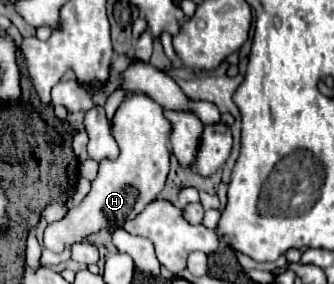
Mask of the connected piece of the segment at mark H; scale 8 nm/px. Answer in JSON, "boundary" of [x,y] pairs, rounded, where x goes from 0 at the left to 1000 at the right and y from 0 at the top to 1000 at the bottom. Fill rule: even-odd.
{"boundary":[[[395,331],[371,345],[335,415],[329,458],[359,514],[353,556],[311,556],[299,570],[293,620],[275,641],[275,669],[246,704],[246,718],[204,739],[204,754],[180,782],[150,789],[132,817],[132,866],[168,894],[186,887],[192,866],[246,852],[263,824],[365,796],[377,775],[419,754],[425,732],[455,711],[497,648],[509,570],[503,486],[515,444],[509,423],[491,408],[491,380],[473,359],[431,331]]]}

